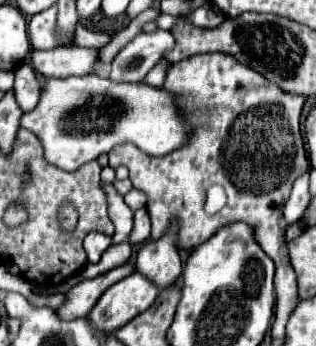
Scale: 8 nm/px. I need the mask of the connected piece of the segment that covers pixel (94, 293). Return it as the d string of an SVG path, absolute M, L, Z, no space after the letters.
M126 263L124 267L116 267L106 271L104 275L98 275L94 279L86 279L78 285L74 285L68 293L66 293L66 303L62 303L62 307L58 307L58 317L60 319L80 319L86 317L90 313L90 309L94 307L94 303L100 299L100 295L114 283L118 283L120 279L128 277L132 273L132 265Z

